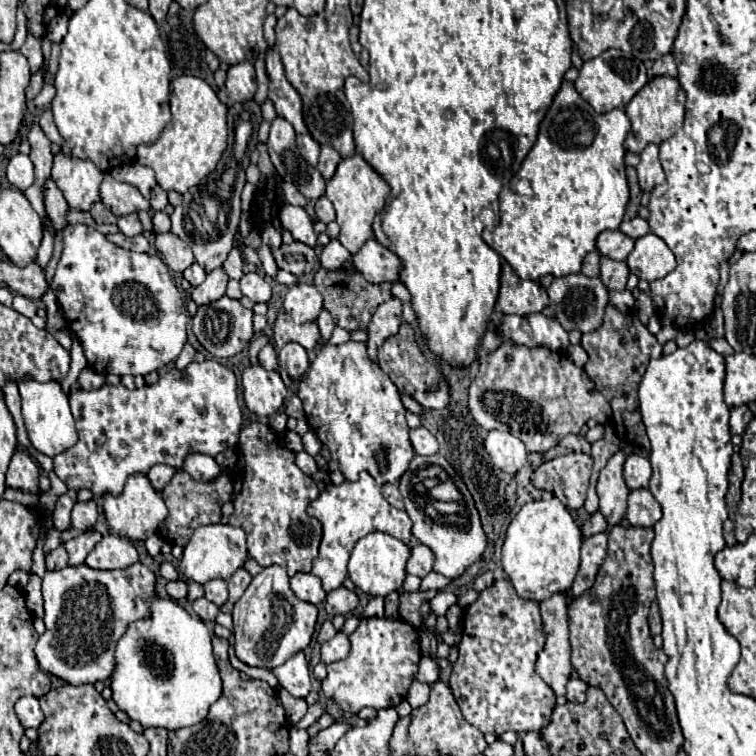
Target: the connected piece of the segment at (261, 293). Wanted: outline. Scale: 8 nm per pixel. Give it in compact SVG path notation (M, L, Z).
M245 274L241 278L241 292L251 302L269 302L271 300L271 284L259 274Z

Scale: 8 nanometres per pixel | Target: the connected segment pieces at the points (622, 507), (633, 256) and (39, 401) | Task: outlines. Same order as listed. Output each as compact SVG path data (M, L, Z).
M619 450L613 454L607 462L607 466L601 470L599 482L597 482L597 494L599 494L599 512L605 516L609 526L621 524L627 510L627 496L629 488L623 482L623 462L627 454Z
M649 232L635 240L633 252L627 256L627 266L637 278L653 282L675 270L675 256L659 236Z
M25 380L25 382L21 382L19 392L21 392L21 406L23 406L23 422L25 422L31 446L37 452L53 458L77 442L75 422L73 422L73 416L69 410L69 398L63 394L63 390L57 382L39 384L33 380Z

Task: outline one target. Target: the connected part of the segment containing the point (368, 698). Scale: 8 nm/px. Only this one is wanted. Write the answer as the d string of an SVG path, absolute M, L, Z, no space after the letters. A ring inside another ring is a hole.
M363 618L349 636L349 642L349 656L327 666L327 678L321 682L323 694L333 698L343 712L351 714L365 706L379 710L405 700L421 660L417 628L401 618Z

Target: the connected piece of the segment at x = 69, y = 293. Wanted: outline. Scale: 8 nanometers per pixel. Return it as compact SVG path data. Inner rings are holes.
M69 224L63 230L65 246L57 264L51 290L55 292L71 332L79 338L89 368L101 374L149 374L161 366L173 362L187 342L187 318L189 312L181 300L181 294L157 254L139 254L111 244L101 232L87 224Z

